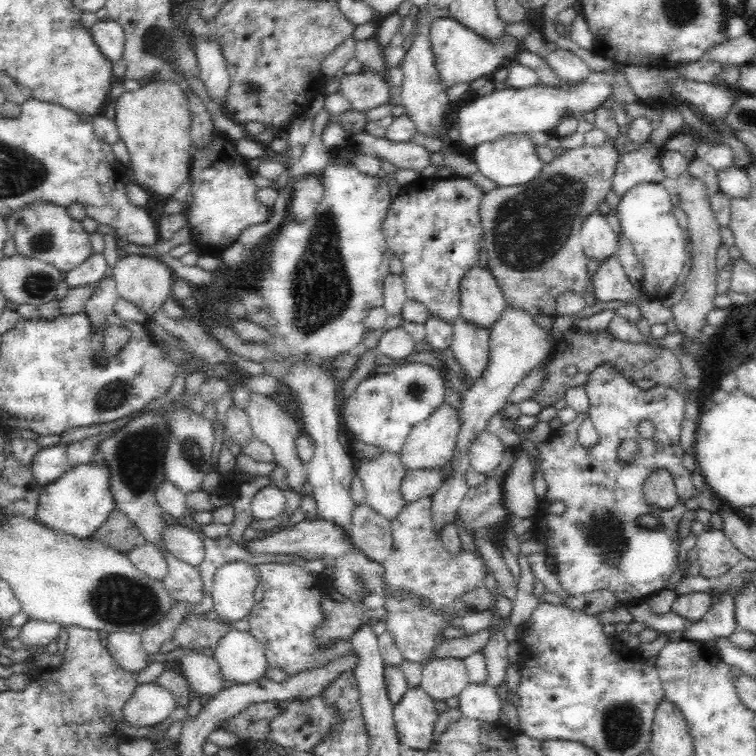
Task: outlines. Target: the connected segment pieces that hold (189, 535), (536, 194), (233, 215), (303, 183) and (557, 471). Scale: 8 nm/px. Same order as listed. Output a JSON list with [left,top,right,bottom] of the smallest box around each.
[[162,524,205,567],[459,109,620,330],[186,128,272,257],[284,174,323,222],[534,364,694,604]]

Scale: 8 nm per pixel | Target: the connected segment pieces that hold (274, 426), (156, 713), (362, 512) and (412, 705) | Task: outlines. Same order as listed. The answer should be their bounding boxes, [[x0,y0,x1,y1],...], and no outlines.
[[244,393,308,492],[122,682,177,726],[349,501,392,563],[393,685,438,751]]

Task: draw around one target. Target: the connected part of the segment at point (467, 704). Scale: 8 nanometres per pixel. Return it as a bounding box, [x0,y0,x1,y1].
[458,682,502,723]

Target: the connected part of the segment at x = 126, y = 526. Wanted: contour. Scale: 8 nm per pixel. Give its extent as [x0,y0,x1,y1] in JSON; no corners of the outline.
[91,508,142,554]

